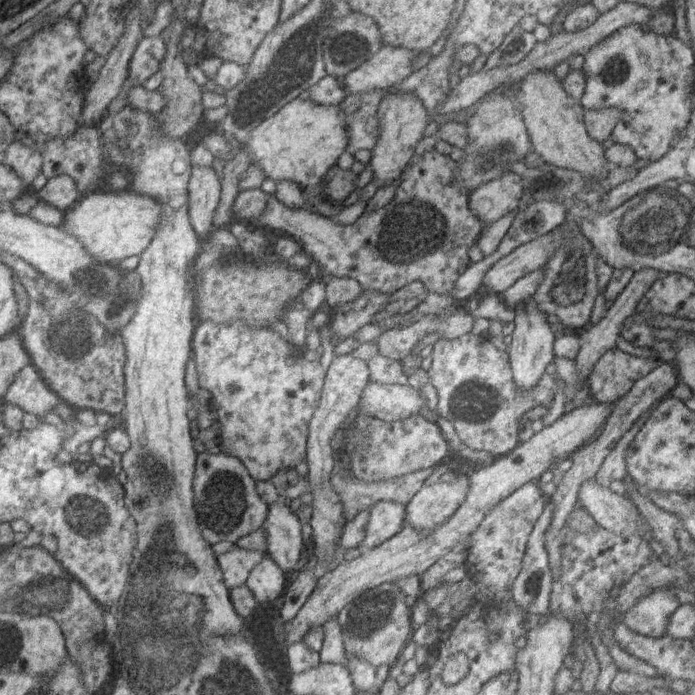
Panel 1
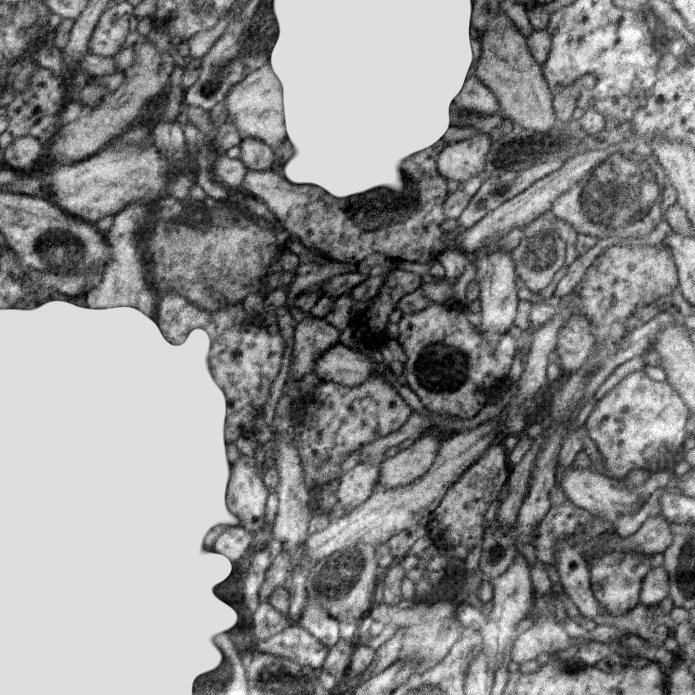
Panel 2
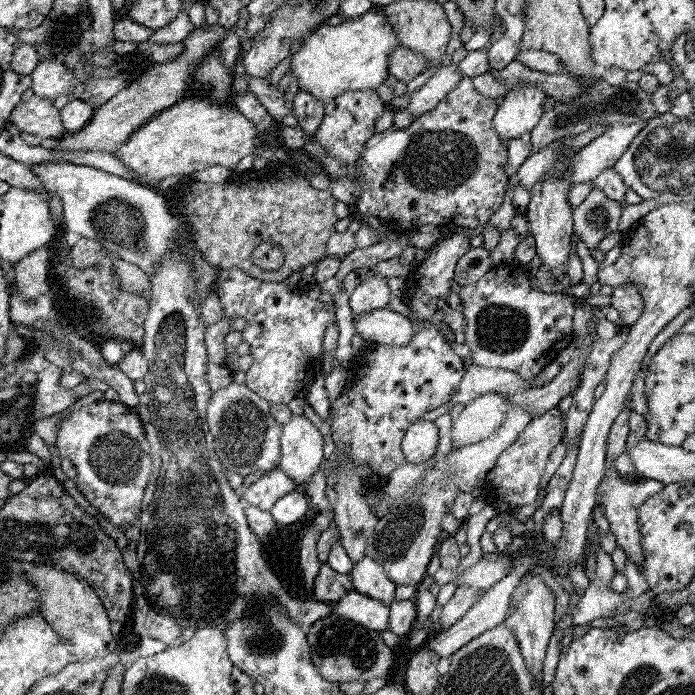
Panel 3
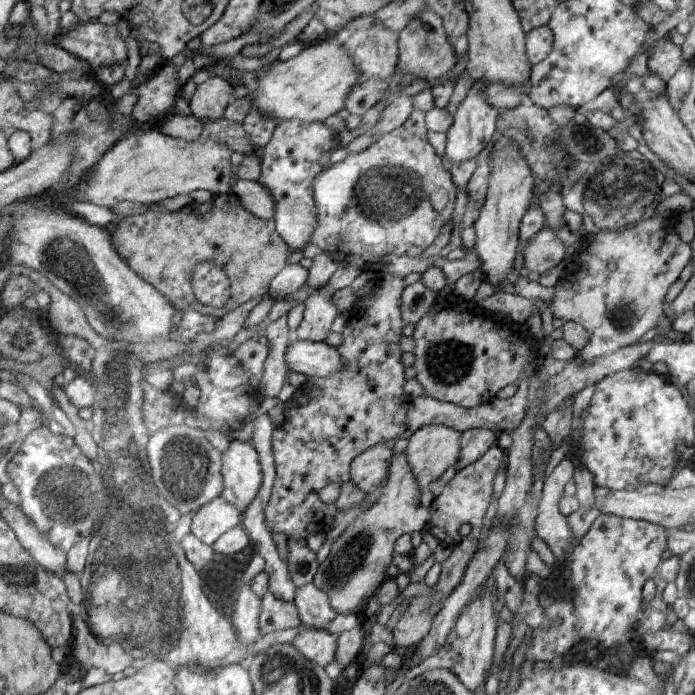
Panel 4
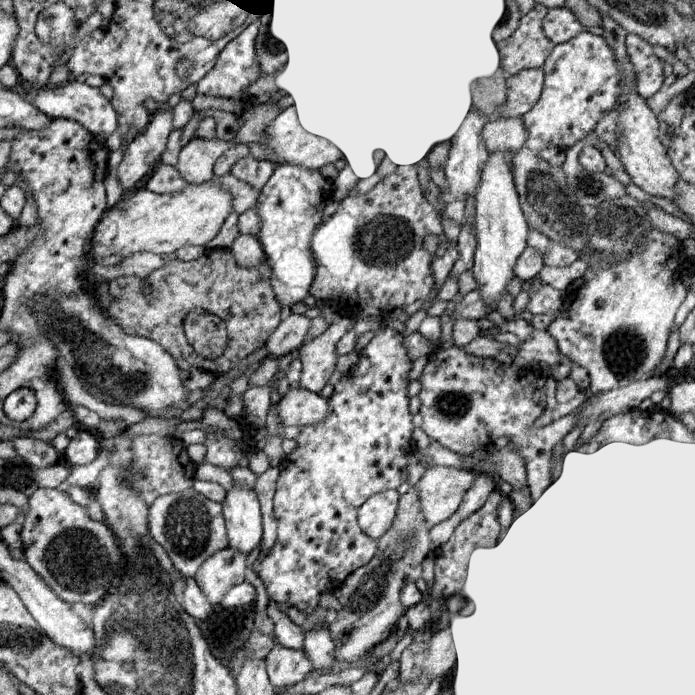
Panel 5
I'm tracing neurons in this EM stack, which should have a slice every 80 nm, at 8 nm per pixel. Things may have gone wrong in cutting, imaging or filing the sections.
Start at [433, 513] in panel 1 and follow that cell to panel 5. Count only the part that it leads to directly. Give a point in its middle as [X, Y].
[442, 489]

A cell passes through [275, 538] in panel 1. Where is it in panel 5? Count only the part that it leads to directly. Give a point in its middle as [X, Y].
[244, 518]

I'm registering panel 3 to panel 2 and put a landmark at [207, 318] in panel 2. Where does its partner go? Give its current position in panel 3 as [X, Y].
[263, 284]

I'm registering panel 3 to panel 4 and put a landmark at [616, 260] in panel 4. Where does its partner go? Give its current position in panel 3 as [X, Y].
[671, 223]

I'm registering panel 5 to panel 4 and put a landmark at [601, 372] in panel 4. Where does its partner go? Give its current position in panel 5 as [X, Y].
[601, 415]

